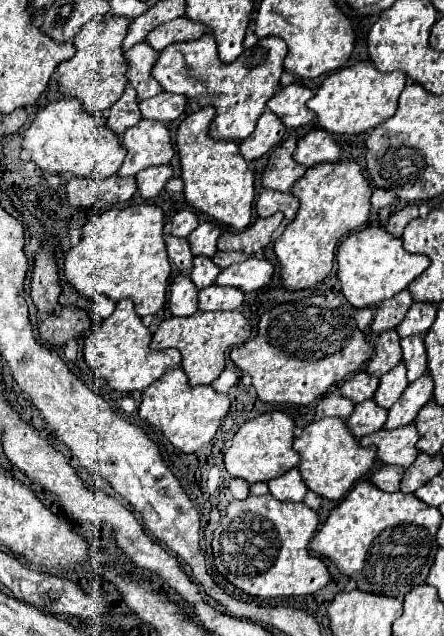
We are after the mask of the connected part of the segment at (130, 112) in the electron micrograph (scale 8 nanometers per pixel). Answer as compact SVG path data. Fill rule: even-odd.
M128 85L124 95L110 107L110 111L106 113L108 115L108 127L122 135L128 127L136 125L140 119L142 119L142 113L138 113L138 99L136 99L136 93L134 89Z

